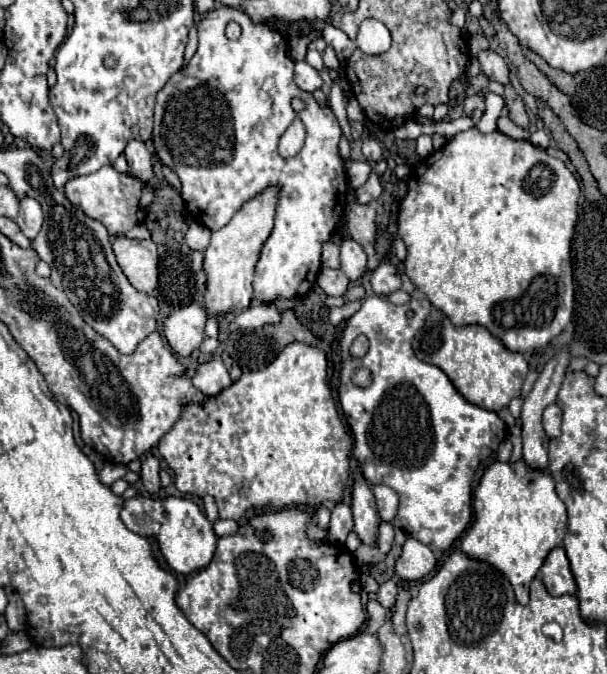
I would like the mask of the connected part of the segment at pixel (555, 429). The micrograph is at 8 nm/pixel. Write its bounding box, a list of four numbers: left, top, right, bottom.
[543,405,561,437]

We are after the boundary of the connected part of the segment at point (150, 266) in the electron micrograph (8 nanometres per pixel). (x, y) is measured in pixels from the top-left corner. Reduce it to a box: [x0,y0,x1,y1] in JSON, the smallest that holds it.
[113,237,159,295]

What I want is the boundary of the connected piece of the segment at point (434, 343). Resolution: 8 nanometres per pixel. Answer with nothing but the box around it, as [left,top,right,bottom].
[413,309,529,411]

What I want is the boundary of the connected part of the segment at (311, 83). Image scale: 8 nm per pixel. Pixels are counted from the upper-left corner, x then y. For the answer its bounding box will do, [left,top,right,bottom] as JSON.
[295,61,323,91]

